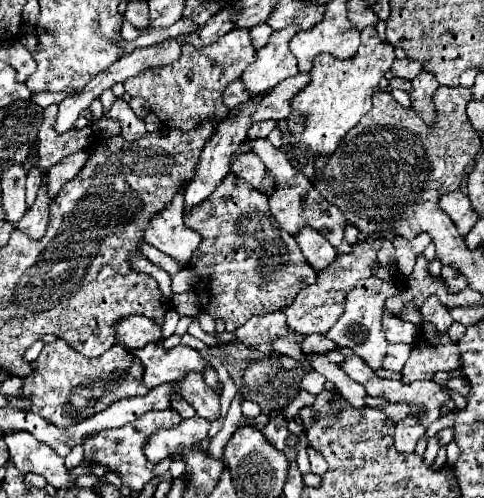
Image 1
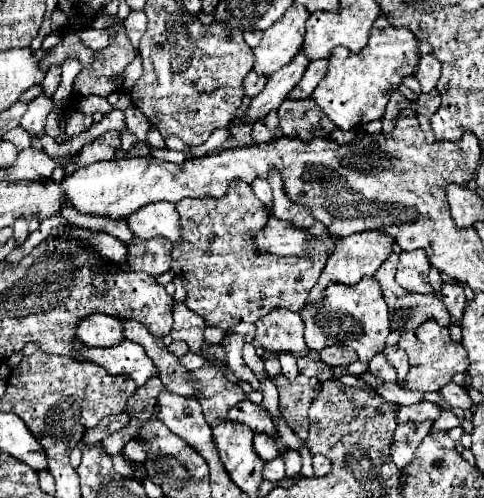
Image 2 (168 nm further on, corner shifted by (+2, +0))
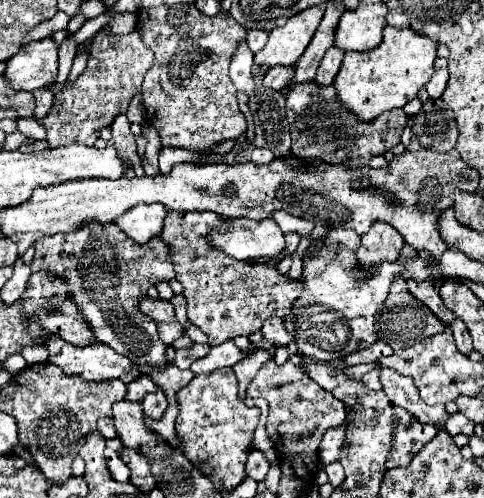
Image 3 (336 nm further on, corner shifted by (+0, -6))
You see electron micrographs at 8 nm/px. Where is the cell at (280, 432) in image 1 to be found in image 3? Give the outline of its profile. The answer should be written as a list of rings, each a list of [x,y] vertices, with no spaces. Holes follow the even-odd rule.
[[[251,450],[245,468],[247,468],[247,478],[253,478],[255,482],[263,482],[269,472],[269,462],[265,460],[265,454],[261,450]]]

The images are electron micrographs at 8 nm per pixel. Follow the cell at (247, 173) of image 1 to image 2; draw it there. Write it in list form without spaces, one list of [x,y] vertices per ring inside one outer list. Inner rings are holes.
[[[255,178],[255,182],[251,184],[255,196],[269,208],[269,202],[271,202],[271,188],[269,188],[269,182],[265,178]]]

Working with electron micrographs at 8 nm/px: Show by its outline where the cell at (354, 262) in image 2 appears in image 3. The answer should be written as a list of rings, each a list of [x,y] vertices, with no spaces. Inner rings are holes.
[[[375,222],[367,234],[361,236],[361,246],[357,250],[357,260],[365,270],[371,270],[379,264],[395,262],[403,248],[405,240],[391,228],[387,222]]]

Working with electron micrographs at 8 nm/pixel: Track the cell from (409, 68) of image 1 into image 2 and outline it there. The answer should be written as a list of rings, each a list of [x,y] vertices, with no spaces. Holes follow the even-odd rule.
[[[433,54],[419,56],[417,70],[415,70],[413,76],[419,80],[421,92],[431,92],[435,88],[435,84],[437,84],[439,74],[441,74],[441,64],[439,64],[439,60]]]

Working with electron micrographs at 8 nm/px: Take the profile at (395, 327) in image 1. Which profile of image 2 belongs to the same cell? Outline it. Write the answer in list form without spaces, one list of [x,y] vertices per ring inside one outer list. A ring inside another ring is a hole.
[[[393,344],[393,346],[387,346],[387,348],[385,348],[385,356],[387,356],[387,360],[397,368],[399,380],[405,378],[407,370],[409,370],[409,362],[407,362],[405,350],[401,350],[397,344]]]

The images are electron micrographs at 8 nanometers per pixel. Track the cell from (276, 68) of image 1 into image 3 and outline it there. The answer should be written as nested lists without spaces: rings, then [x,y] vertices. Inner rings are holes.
[[[315,6],[299,12],[299,16],[293,16],[285,26],[273,28],[269,32],[269,40],[261,52],[255,54],[257,64],[267,66],[287,66],[295,64],[305,48],[309,46],[325,8]]]

